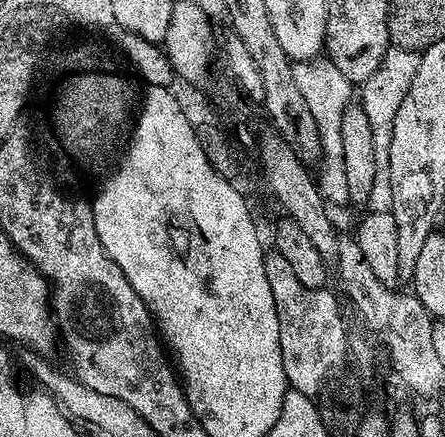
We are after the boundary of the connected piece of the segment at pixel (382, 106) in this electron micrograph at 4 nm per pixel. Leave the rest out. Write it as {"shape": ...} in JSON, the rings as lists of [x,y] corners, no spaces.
{"shape":[[[390,47],[379,70],[375,70],[375,74],[371,74],[371,78],[367,78],[363,85],[363,91],[365,91],[363,107],[371,122],[371,134],[375,138],[375,154],[377,155],[375,186],[371,186],[371,198],[368,202],[368,207],[374,212],[388,212],[391,209],[391,178],[389,177],[391,130],[395,122],[395,113],[399,111],[399,105],[403,103],[403,94],[407,94],[407,89],[411,87],[411,82],[415,79],[415,70],[419,70],[420,61],[421,57],[418,53]]]}

